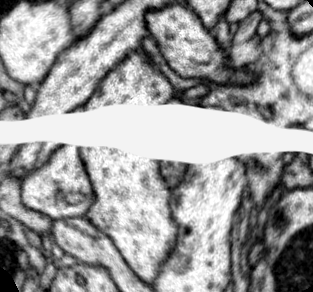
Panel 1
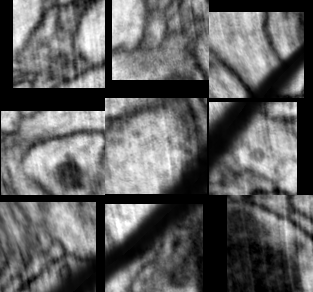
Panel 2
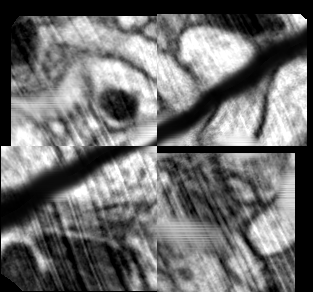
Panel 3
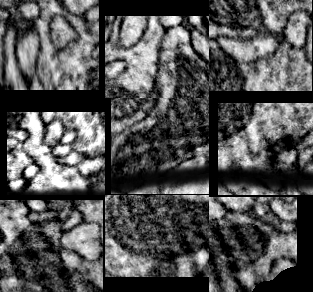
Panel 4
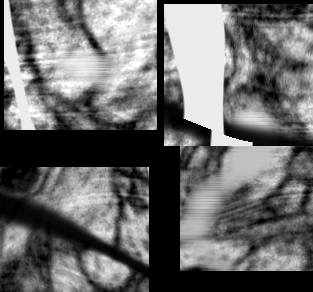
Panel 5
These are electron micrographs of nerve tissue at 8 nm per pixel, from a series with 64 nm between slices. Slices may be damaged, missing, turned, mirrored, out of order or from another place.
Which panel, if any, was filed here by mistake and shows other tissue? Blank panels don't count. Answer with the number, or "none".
4

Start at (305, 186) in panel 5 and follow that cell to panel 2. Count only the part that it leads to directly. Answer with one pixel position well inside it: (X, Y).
(157, 28)

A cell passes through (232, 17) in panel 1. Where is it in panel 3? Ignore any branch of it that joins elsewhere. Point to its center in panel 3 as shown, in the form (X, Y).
(244, 192)

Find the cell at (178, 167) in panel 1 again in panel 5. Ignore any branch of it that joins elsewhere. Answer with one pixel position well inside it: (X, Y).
(123, 183)

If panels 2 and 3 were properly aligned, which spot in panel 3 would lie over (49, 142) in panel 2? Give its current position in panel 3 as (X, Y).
(137, 70)

